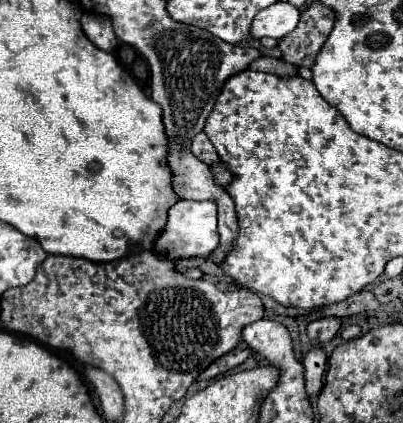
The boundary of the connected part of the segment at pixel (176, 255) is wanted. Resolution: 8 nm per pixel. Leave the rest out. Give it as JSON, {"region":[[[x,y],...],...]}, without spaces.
{"region":[[[177,201],[167,211],[167,223],[157,237],[153,251],[163,261],[177,261],[177,259],[189,259],[189,257],[207,257],[215,247],[219,245],[219,233],[217,233],[217,207],[213,201]]]}

